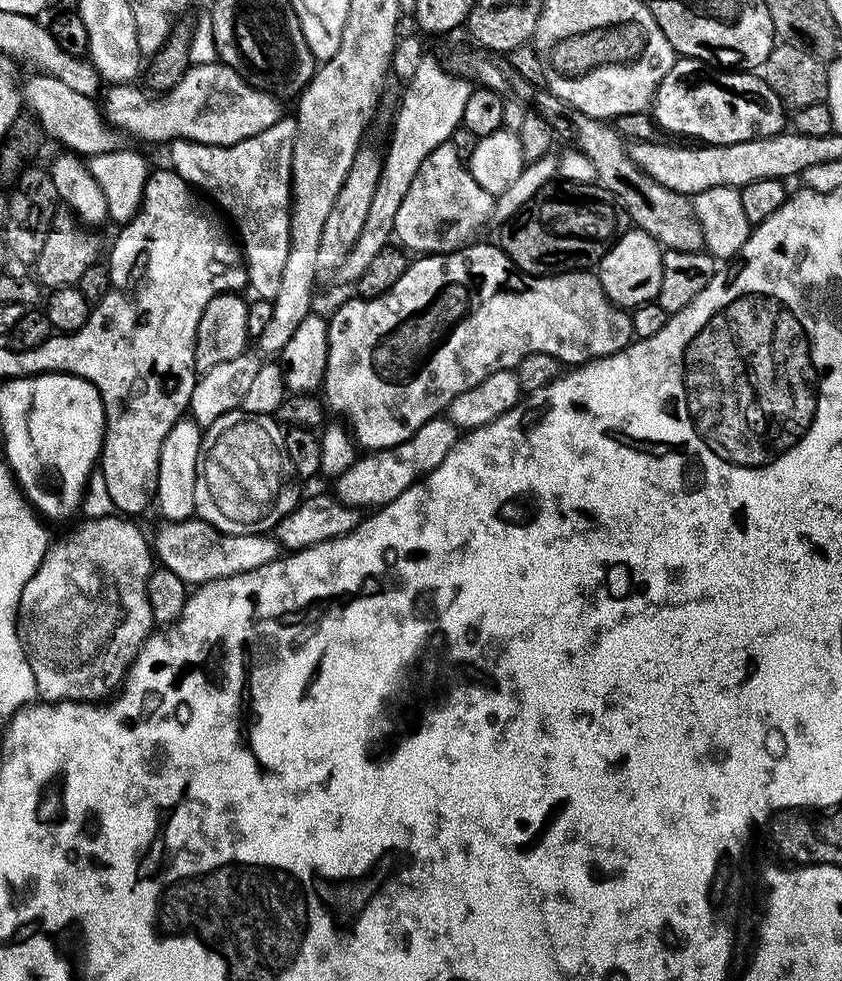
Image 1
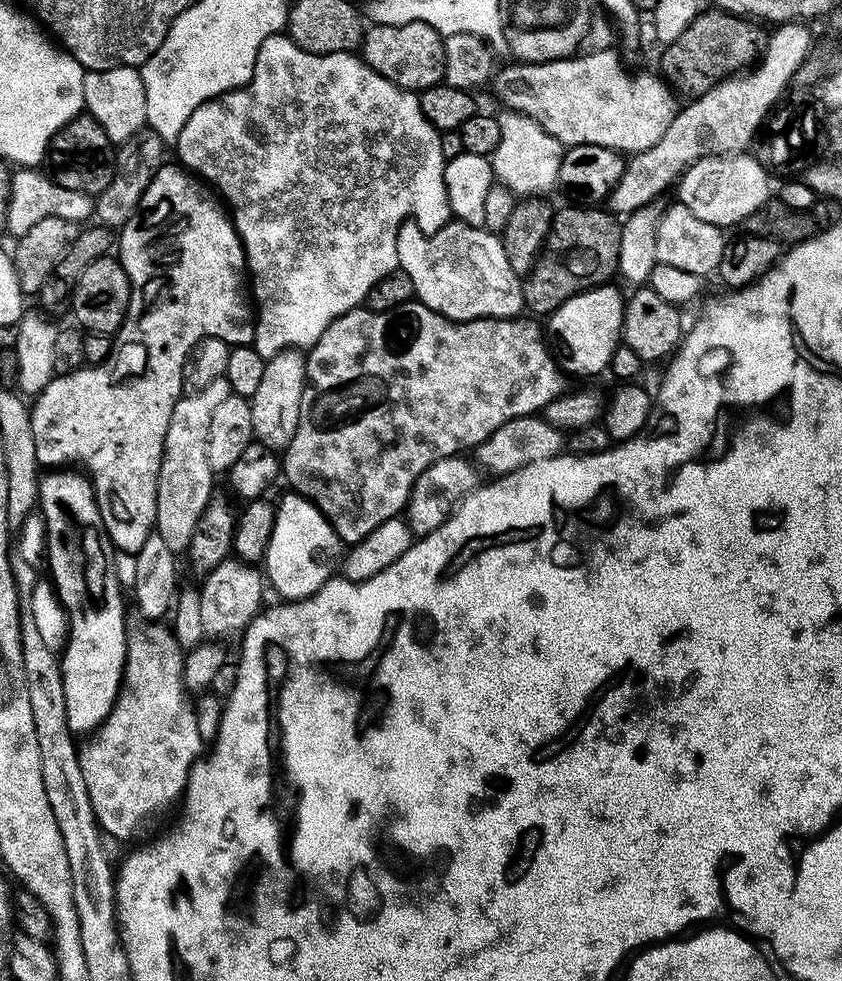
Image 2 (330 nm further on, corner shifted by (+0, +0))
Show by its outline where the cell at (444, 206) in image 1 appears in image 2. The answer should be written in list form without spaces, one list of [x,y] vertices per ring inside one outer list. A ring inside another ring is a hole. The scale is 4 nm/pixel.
[[[406,222],[398,230],[398,268],[410,274],[410,282],[414,282],[416,291],[415,299],[447,320],[511,320],[525,311],[524,285],[521,277],[510,270],[510,258],[506,258],[504,241],[485,227],[475,228],[469,224],[449,222],[437,232],[429,234],[418,225]]]

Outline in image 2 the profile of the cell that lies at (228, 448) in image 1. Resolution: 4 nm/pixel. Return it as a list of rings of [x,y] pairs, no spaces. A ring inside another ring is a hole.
[[[239,558],[222,561],[216,569],[203,577],[204,589],[200,592],[200,616],[198,622],[212,638],[243,633],[252,619],[261,611],[266,592],[266,580],[259,567],[245,564]]]

